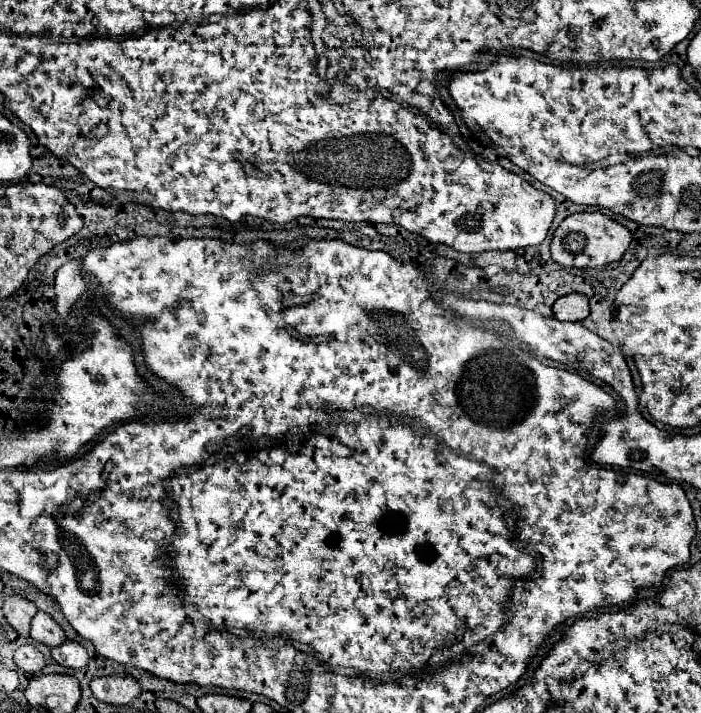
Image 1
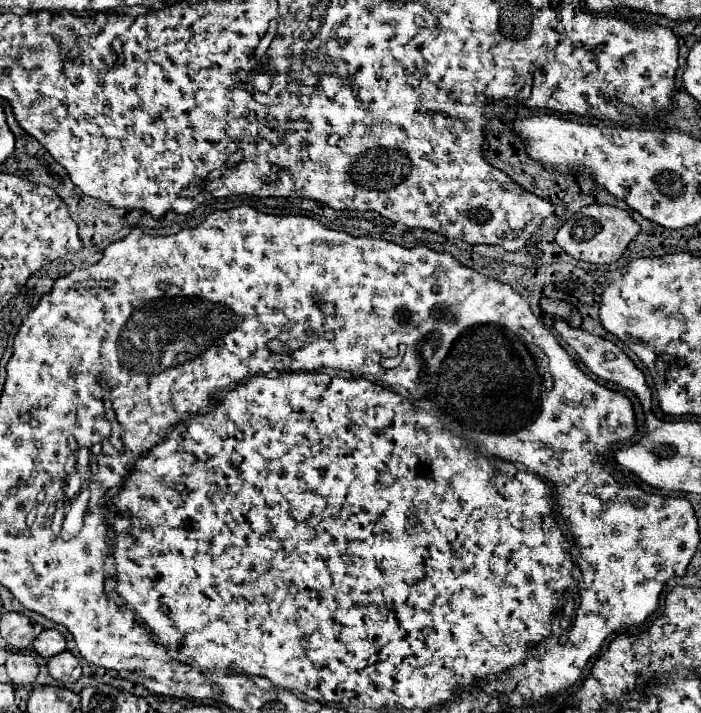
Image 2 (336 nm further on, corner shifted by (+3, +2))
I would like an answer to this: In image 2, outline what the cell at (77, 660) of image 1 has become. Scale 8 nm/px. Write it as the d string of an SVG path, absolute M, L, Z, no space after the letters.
M64 650L64 652L60 652L48 660L48 672L56 680L72 684L82 676L82 666L72 652Z

